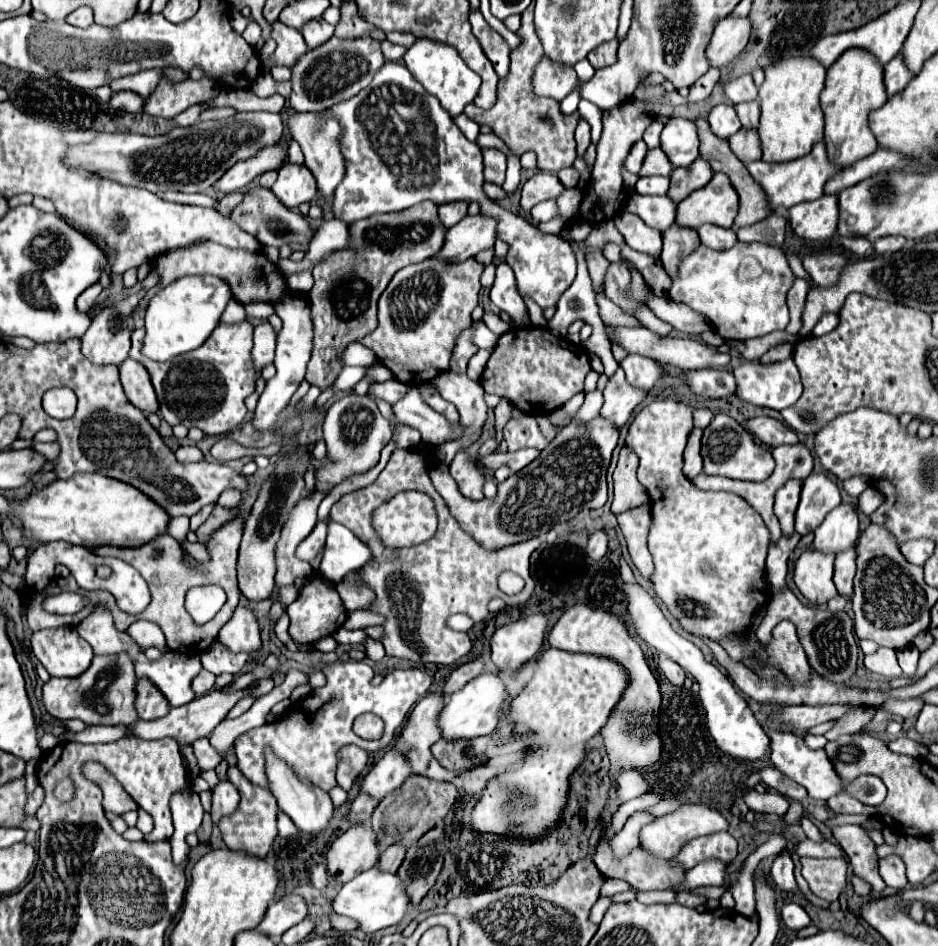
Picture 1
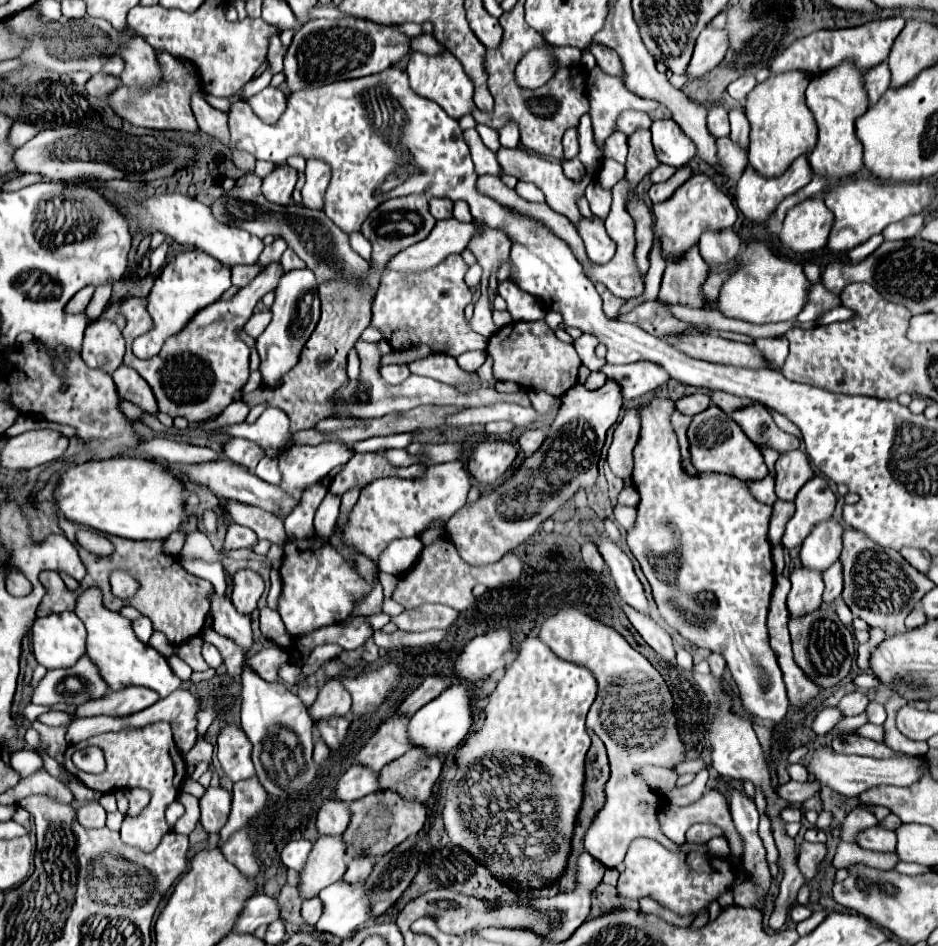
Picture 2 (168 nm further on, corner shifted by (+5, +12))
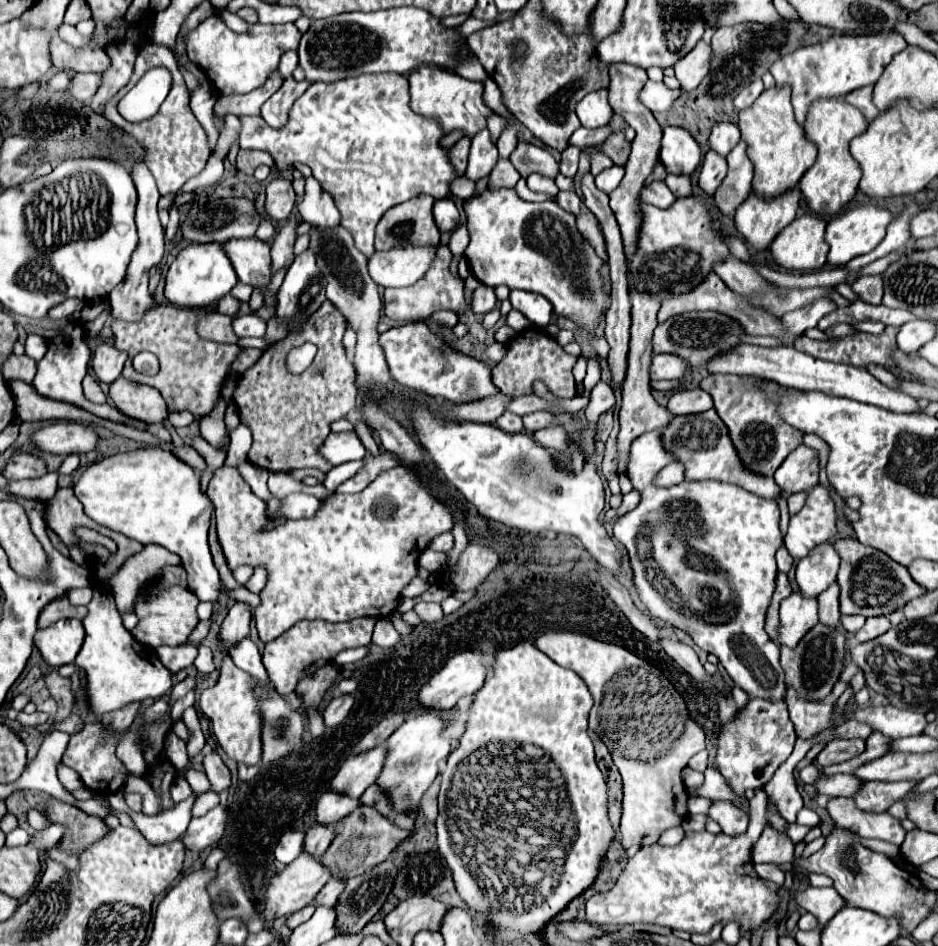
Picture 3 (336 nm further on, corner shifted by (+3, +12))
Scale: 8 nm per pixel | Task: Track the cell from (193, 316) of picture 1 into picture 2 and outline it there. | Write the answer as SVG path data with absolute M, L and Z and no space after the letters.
M186 251L178 255L172 263L164 265L160 275L154 279L154 287L148 295L148 313L152 317L152 329L134 339L134 355L140 359L154 357L168 337L178 335L178 331L182 331L182 327L186 327L186 323L190 323L190 319L198 311L218 301L230 285L230 267L202 251Z

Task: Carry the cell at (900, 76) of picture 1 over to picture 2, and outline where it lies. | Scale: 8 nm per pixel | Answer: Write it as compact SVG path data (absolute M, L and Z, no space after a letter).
M878 63L878 67L866 71L866 89L868 89L870 103L876 103L890 89L888 63Z

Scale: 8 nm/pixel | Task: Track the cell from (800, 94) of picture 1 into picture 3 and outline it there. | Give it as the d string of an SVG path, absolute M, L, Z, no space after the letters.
M788 87L766 89L752 107L740 111L738 127L744 143L748 143L748 159L752 159L754 165L754 193L762 197L772 199L784 191L796 189L802 175L816 161L816 145L804 137L804 129L794 119Z

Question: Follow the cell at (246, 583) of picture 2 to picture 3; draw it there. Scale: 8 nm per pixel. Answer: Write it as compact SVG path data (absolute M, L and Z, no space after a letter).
M234 603L228 609L228 615L220 625L220 643L218 643L224 653L228 653L228 647L234 647L240 639L248 637L250 617L252 615L248 603Z

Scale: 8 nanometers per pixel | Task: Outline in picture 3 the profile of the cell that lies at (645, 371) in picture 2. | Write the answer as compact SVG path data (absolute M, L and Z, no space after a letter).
M654 355L650 377L652 379L682 379L686 375L688 363L676 355Z

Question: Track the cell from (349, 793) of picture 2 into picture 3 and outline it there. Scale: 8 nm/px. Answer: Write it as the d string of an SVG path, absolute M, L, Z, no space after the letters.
M326 791L316 805L316 823L318 825L334 825L346 815L350 815L358 807L358 799L348 799L340 793Z

